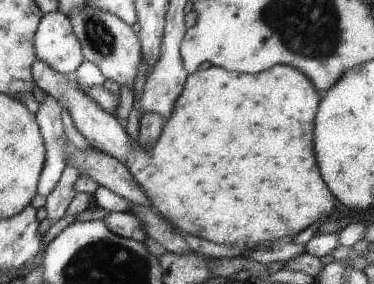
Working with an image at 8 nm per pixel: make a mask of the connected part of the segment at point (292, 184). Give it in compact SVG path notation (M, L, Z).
M41 60L36 61L32 71L39 89L47 93L47 95L55 97L61 103L61 107L69 111L75 127L87 139L89 145L111 157L117 157L141 185L144 195L151 201L152 208L163 218L165 217L174 227L193 235L193 237L201 237L201 239L208 239L213 243L225 243L225 245L235 245L236 243L245 248L247 245L260 244L263 241L272 242L280 240L282 237L296 236L315 221L320 221L321 224L327 223L323 219L327 215L331 215L331 211L335 207L334 193L331 193L329 191L330 187L325 185L326 180L321 179L321 173L319 173L319 167L317 167L317 161L315 161L315 151L313 151L313 119L315 119L315 111L317 111L317 105L319 105L319 95L317 95L315 87L311 85L311 79L302 70L289 65L277 64L256 74L244 74L232 72L222 67L211 66L209 69L188 74L183 93L175 101L173 115L165 119L160 137L151 149L142 147L137 140L137 136L130 135L118 118L105 113L103 107L81 89L77 79L69 78L69 75L65 73L57 73L55 69L51 69L51 65L47 65L45 61Z

